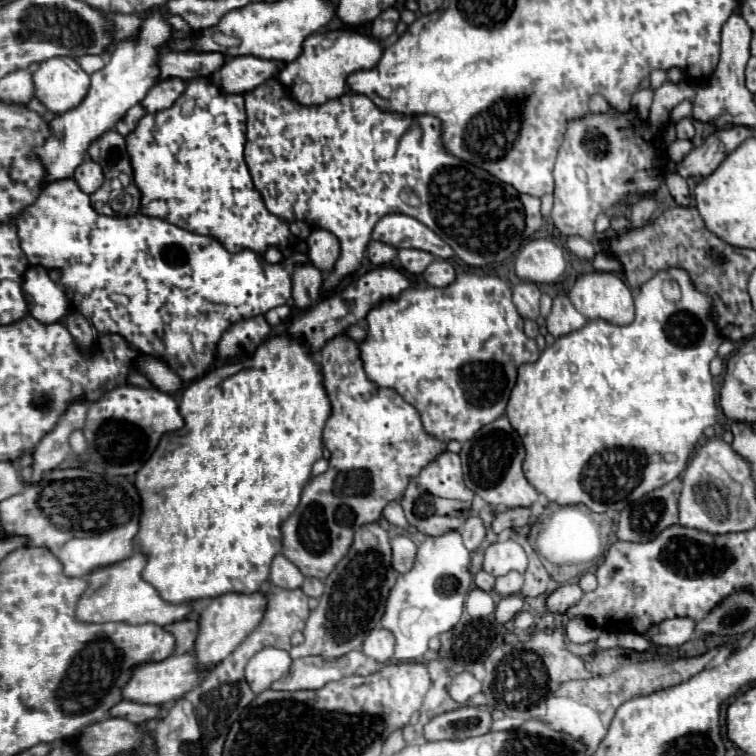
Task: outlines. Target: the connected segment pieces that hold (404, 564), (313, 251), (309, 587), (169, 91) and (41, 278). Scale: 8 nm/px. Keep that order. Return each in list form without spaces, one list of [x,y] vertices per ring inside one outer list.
[[[394,537],[392,539],[392,567],[398,573],[410,571],[414,565],[414,555],[416,555],[416,543],[410,537]]]
[[[314,229],[306,239],[306,243],[308,243],[310,263],[318,267],[322,273],[330,273],[340,255],[339,240],[330,231]]]
[[[306,577],[304,579],[304,585],[302,585],[302,591],[308,595],[308,597],[320,597],[324,593],[324,583],[314,579],[314,577]]]
[[[166,79],[166,81],[158,81],[146,95],[146,99],[142,99],[142,107],[150,113],[150,111],[162,111],[166,107],[172,107],[172,103],[182,95],[182,91],[186,89],[186,83],[180,79]]]
[[[30,267],[24,279],[24,295],[30,305],[30,315],[44,325],[60,323],[68,315],[64,291],[48,277],[46,269]]]

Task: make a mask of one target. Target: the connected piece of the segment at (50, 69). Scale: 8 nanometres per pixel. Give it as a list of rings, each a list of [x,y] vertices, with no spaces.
[[[54,57],[40,63],[32,81],[34,97],[54,115],[76,107],[90,87],[90,77],[72,57]]]

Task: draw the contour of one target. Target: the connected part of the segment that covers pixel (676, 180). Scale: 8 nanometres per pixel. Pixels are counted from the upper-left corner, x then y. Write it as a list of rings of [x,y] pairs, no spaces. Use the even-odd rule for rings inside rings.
[[[676,172],[671,173],[666,178],[666,185],[675,201],[679,205],[686,202],[684,197],[691,197],[691,193],[686,179],[678,175]]]

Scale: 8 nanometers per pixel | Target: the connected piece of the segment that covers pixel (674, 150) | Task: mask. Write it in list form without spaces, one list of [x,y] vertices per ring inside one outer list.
[[[674,141],[670,147],[668,147],[668,155],[672,161],[682,161],[692,149],[692,141]]]

